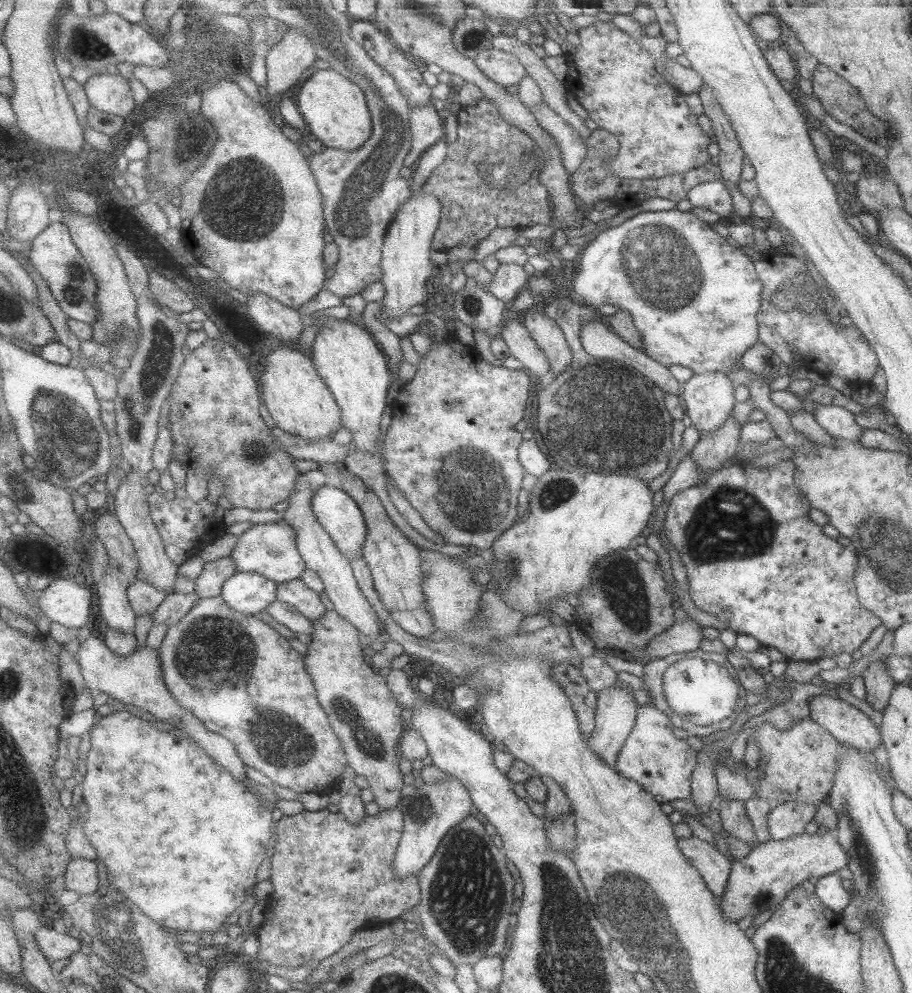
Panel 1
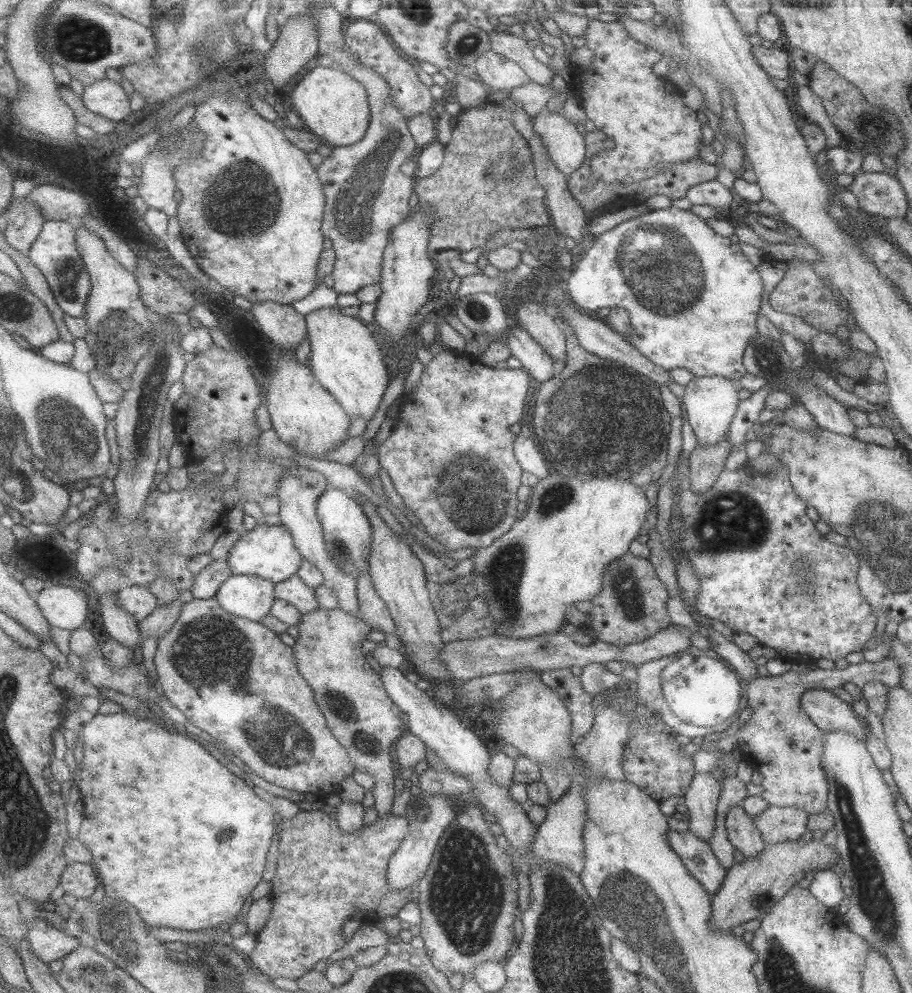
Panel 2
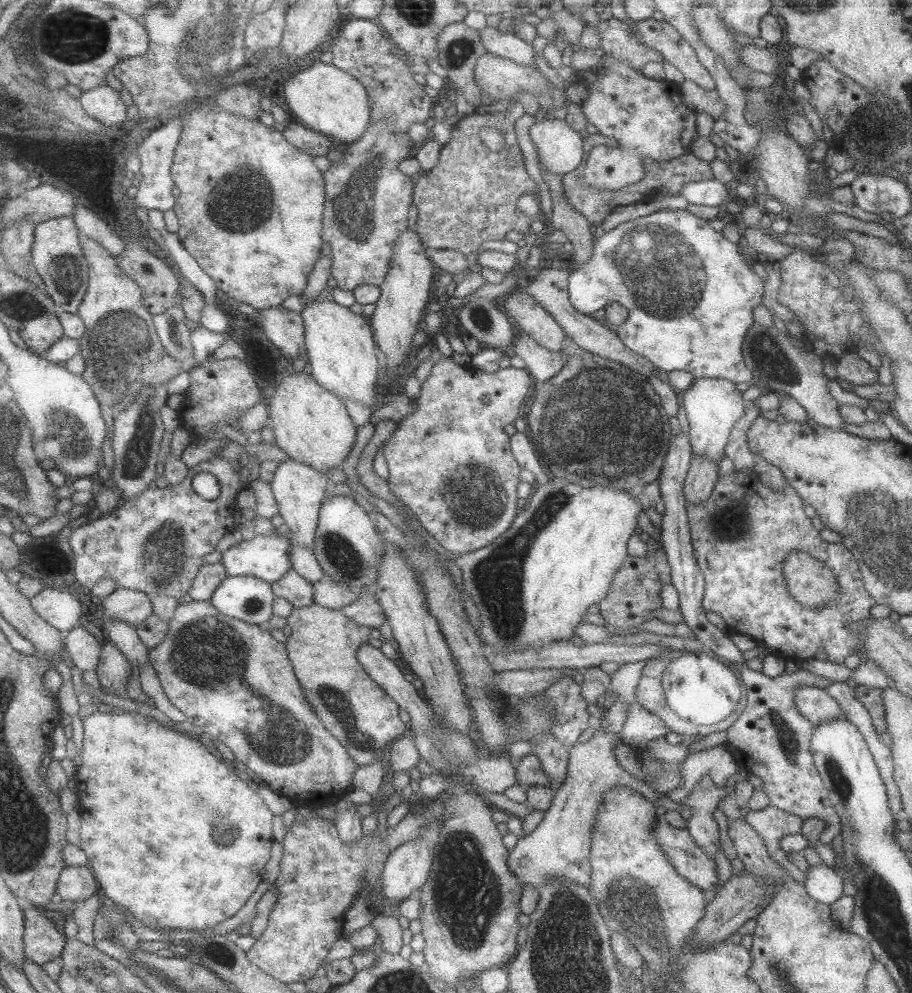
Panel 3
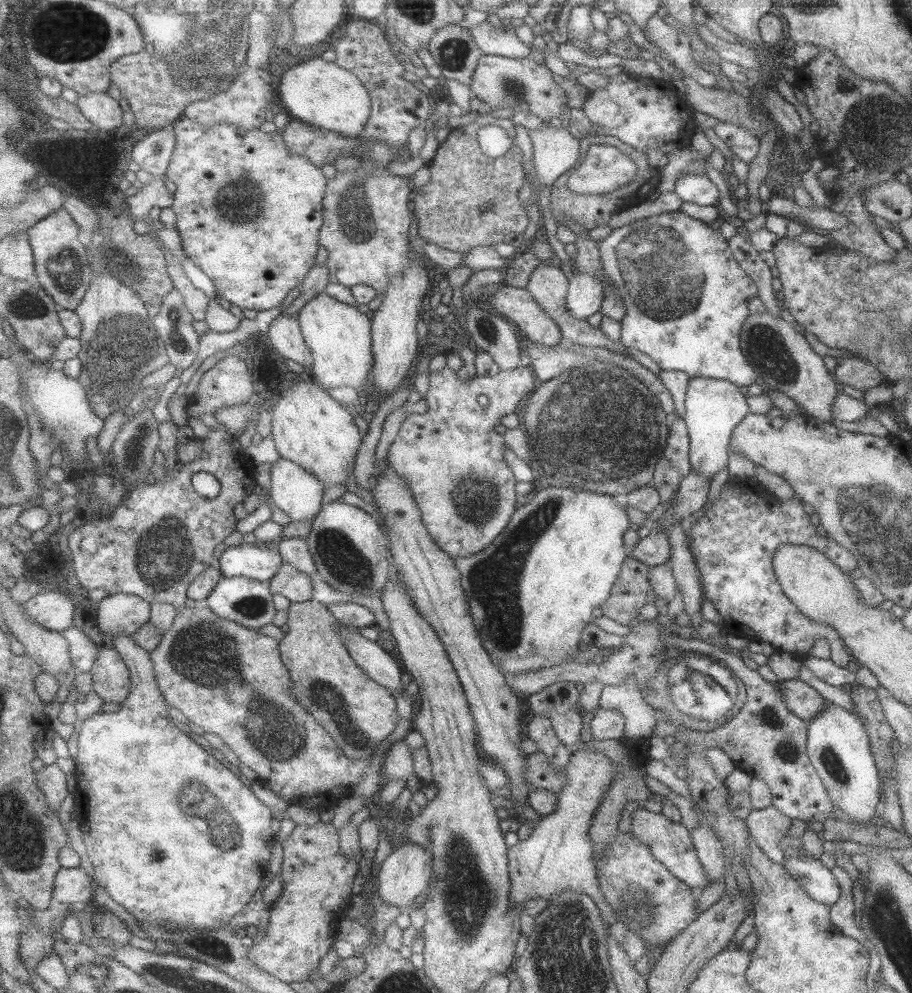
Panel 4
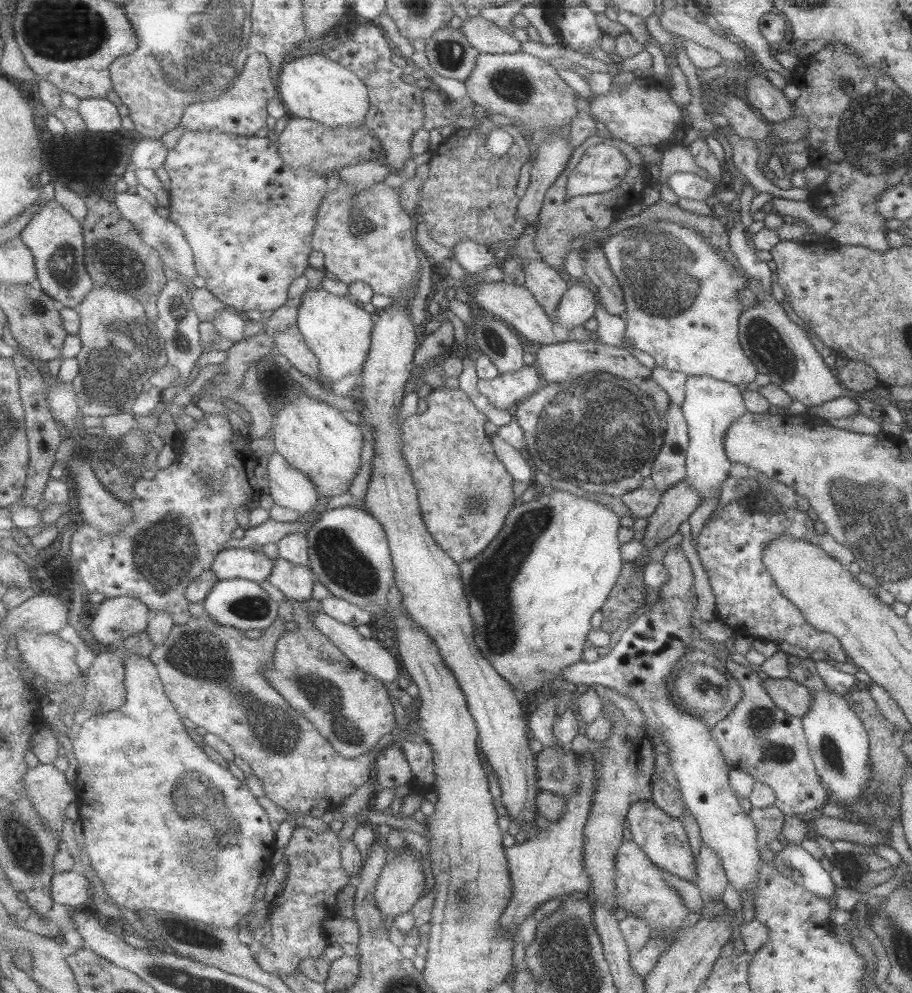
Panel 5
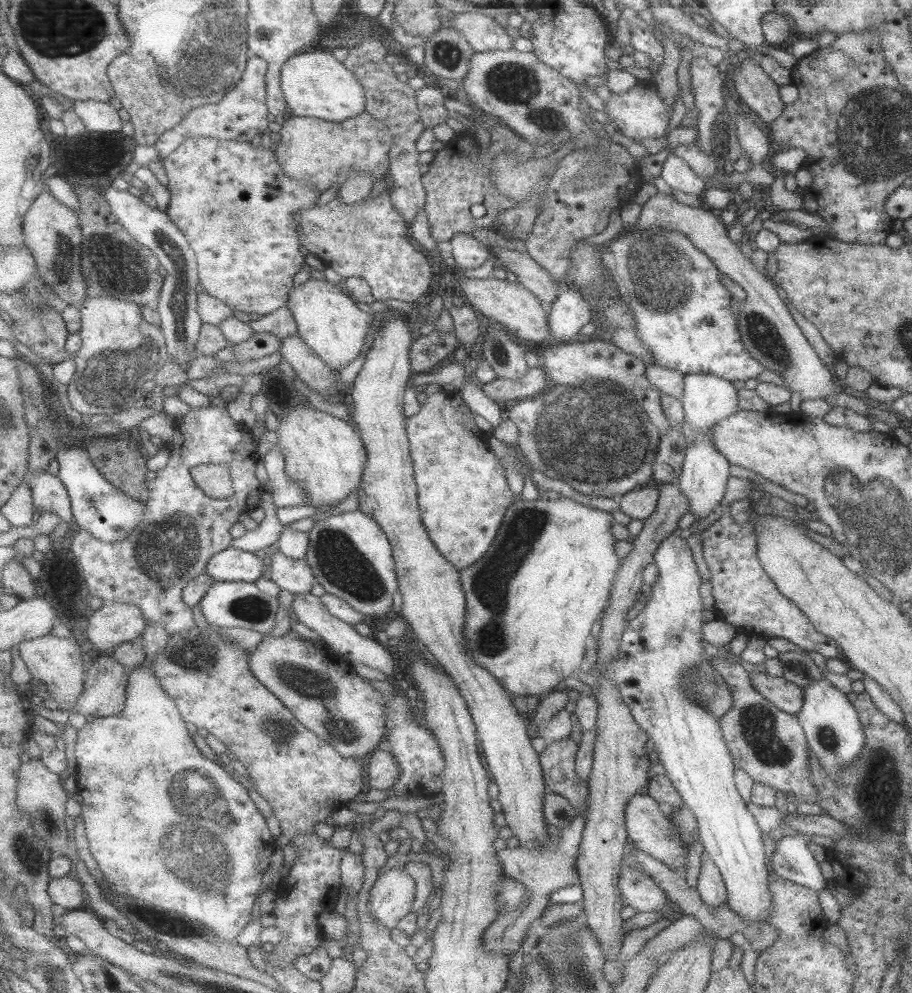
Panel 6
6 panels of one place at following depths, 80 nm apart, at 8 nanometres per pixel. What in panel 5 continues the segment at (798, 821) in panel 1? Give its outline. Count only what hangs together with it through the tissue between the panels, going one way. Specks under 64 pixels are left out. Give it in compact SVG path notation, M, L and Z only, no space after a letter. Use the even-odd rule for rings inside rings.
M769 805L766 808L751 807L748 813L755 823L760 858L764 862L770 862L775 852L769 851L766 844L780 833L784 823L784 814L775 805Z

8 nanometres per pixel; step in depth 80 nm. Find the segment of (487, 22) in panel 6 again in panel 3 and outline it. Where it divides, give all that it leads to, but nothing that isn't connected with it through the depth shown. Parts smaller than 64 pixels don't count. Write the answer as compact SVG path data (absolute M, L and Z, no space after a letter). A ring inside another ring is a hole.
M484 27L479 29L482 43L488 52L497 56L503 56L519 64L530 66L539 71L535 66L535 50L531 43L519 38L516 33L501 32L497 27Z

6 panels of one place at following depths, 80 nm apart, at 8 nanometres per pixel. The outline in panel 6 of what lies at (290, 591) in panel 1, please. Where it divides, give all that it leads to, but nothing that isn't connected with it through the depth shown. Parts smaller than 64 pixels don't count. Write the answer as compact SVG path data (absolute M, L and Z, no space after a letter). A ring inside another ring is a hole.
M277 548L270 560L270 579L294 596L311 592L317 582L312 566L305 559L294 559Z

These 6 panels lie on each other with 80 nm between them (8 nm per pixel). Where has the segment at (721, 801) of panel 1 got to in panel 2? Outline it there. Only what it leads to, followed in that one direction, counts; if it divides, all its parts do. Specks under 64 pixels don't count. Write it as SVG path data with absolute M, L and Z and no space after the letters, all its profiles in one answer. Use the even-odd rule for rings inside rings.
M739 804L726 812L723 824L728 841L734 850L741 852L744 861L755 858L764 849L766 844L760 832Z

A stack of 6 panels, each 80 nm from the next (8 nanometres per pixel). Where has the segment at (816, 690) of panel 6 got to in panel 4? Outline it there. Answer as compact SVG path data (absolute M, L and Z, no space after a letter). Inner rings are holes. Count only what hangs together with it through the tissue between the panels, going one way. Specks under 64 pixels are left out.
M828 701L805 723L807 757L826 788L830 801L849 817L848 823L866 827L867 820L874 815L879 816L881 782L869 749L865 727L853 713Z

